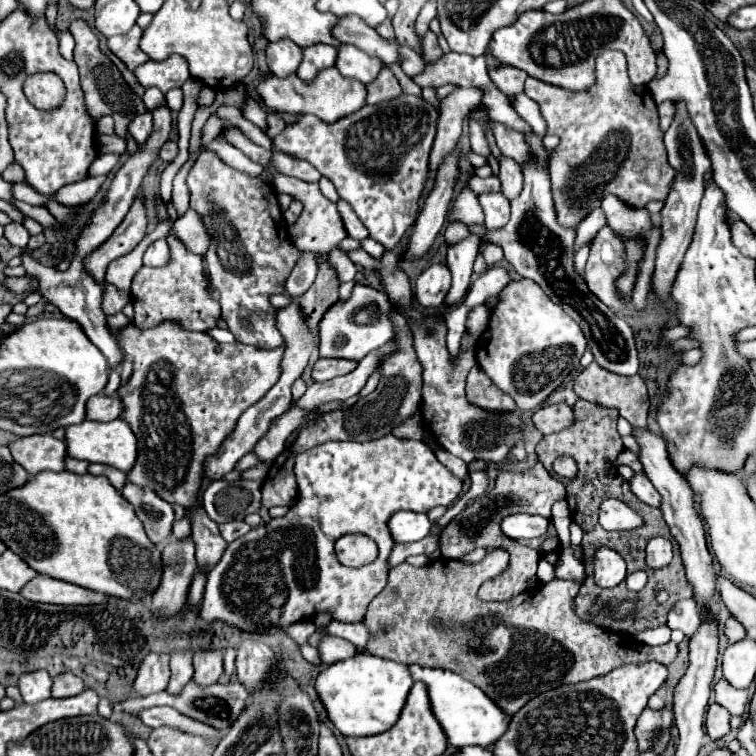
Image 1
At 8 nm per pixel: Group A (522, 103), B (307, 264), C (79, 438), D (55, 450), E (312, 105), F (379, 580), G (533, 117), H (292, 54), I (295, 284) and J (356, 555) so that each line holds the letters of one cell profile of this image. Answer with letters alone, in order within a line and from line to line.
A G
B I
C
D
E
F
H
J

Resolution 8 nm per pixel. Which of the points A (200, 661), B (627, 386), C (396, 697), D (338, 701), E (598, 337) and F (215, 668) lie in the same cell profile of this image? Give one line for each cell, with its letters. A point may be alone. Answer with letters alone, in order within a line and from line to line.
A F
B
C D
E

